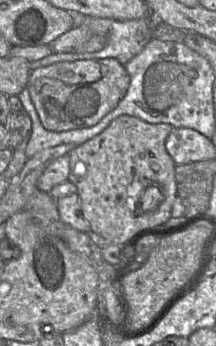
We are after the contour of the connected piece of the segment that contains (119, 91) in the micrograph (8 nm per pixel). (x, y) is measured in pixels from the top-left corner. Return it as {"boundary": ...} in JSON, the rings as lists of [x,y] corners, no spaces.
{"boundary":[[[104,58],[57,62],[37,68],[31,71],[27,88],[43,127],[63,132],[98,124],[124,98],[130,81],[131,77],[123,64],[115,58]]]}

